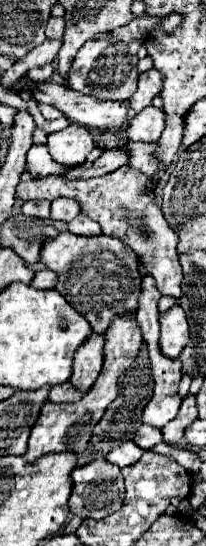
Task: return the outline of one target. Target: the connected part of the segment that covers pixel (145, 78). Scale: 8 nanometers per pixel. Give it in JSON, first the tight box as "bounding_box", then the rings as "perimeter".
{"bounding_box":[130,70,162,112],"perimeter":[[[148,70],[144,74],[140,74],[140,80],[138,80],[138,90],[136,94],[130,98],[130,108],[134,112],[140,112],[144,110],[146,106],[152,104],[152,98],[158,96],[160,92],[160,86],[162,86],[162,76],[158,70]]]}

